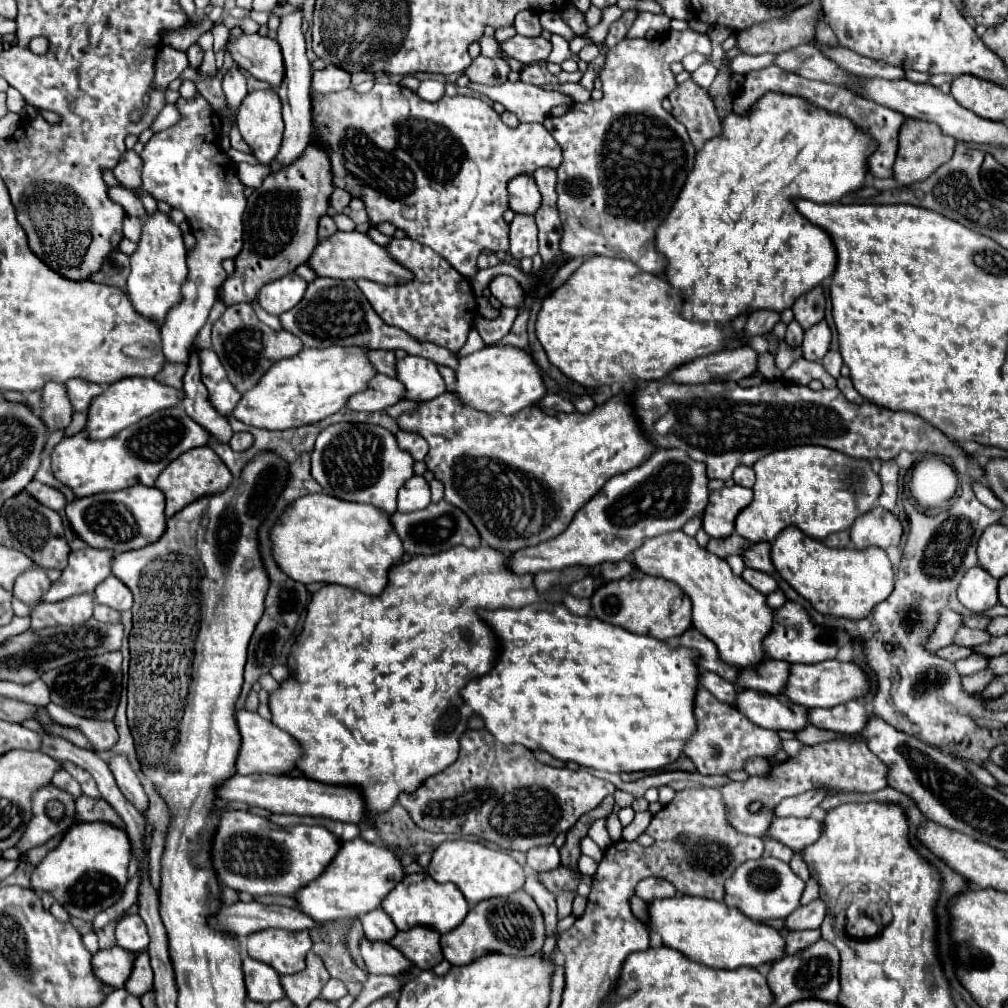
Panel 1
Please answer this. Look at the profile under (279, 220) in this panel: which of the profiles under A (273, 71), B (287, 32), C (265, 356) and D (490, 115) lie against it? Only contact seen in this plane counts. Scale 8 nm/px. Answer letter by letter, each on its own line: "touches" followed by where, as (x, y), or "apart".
A: apart
B: touches (297, 159)
C: touches (238, 302)
D: touches (328, 159)

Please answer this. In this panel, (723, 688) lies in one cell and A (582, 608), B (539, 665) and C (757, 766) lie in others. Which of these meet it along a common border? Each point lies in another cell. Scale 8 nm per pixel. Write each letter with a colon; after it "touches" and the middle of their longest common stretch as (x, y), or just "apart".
A: apart
B: touches (698, 678)
C: apart

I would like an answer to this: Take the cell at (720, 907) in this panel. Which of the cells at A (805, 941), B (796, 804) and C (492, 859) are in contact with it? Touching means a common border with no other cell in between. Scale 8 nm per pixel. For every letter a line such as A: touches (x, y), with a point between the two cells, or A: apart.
A: touches (784, 943)
B: apart
C: apart

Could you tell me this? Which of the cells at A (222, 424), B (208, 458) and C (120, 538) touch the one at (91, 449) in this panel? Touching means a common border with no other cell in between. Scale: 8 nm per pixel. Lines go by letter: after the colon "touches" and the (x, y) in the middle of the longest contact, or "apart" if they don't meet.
A: touches (195, 421)
B: touches (176, 458)
C: touches (115, 490)

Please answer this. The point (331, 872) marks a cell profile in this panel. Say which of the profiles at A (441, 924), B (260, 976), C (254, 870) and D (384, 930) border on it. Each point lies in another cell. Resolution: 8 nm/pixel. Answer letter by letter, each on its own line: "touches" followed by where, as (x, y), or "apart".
A: touches (390, 890)
B: apart
C: touches (321, 871)
D: touches (369, 911)

